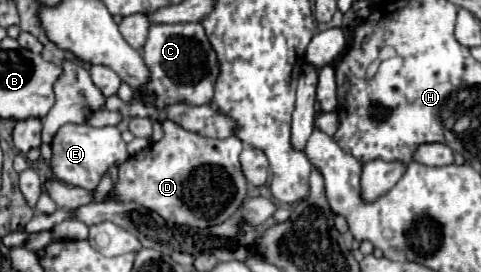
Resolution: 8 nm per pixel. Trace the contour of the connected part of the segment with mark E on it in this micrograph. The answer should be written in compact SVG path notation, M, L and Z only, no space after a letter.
M68 123L60 127L58 135L52 139L52 173L62 183L82 187L86 191L94 191L102 179L102 175L112 165L122 165L128 159L126 143L120 137L116 127L92 127L92 125L74 125Z

